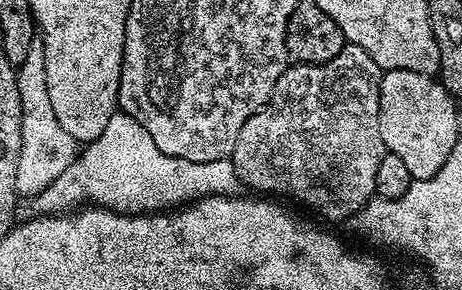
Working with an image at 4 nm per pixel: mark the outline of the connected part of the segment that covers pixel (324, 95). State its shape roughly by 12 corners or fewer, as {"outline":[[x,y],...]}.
{"outline":[[291,63],[232,153],[247,189],[349,219],[387,153],[382,72]]}

